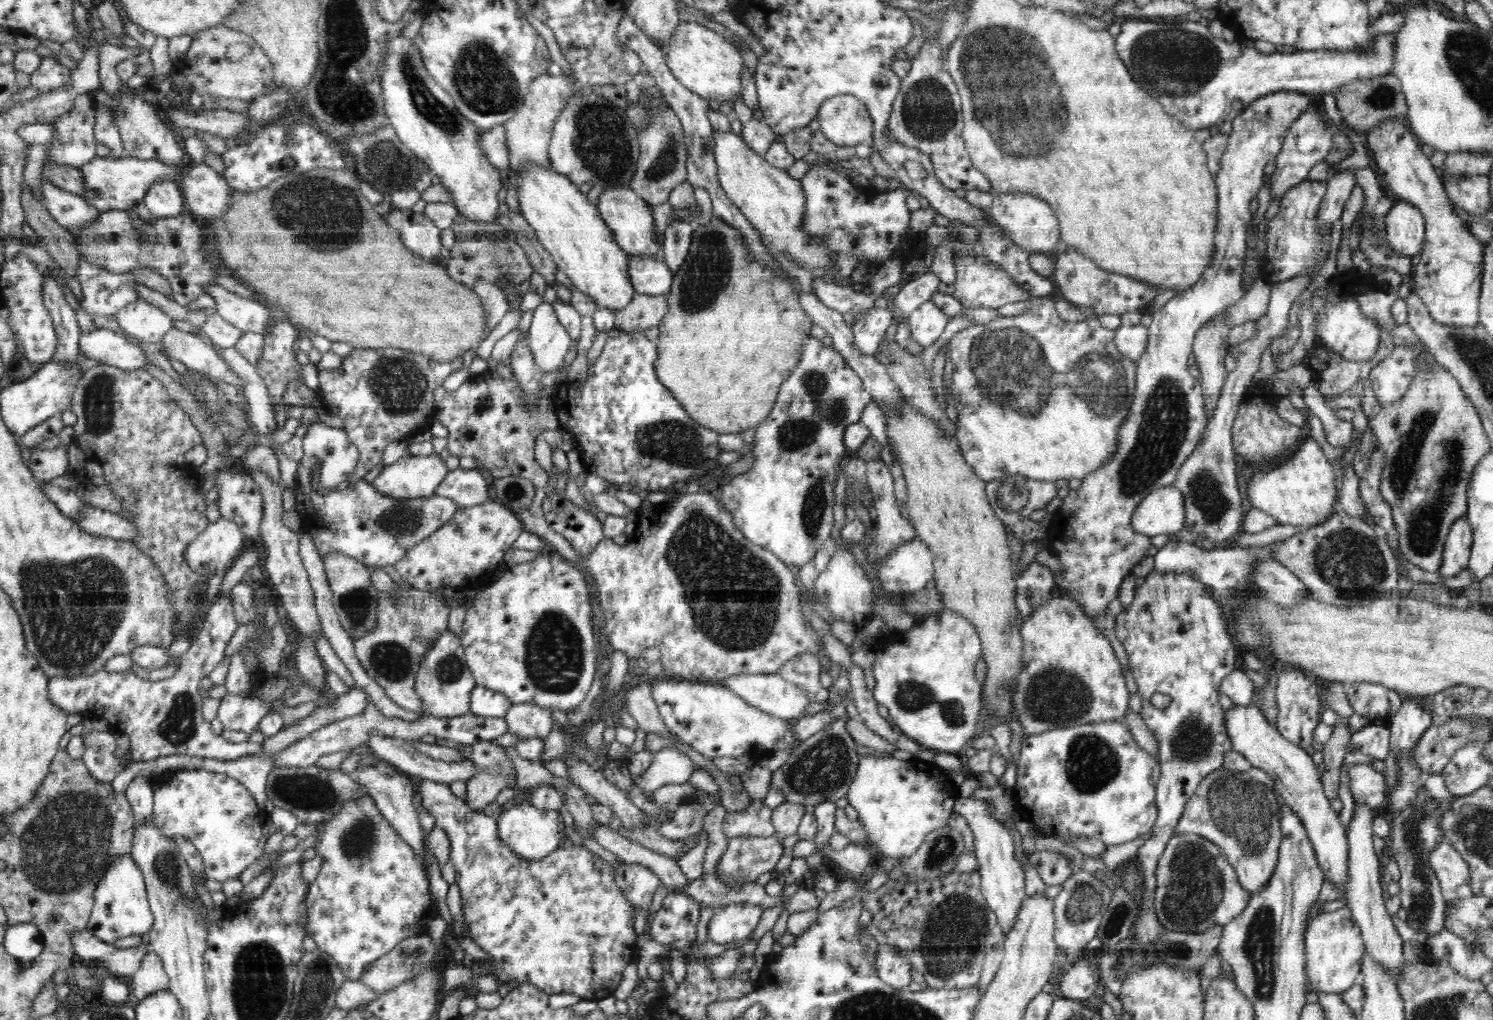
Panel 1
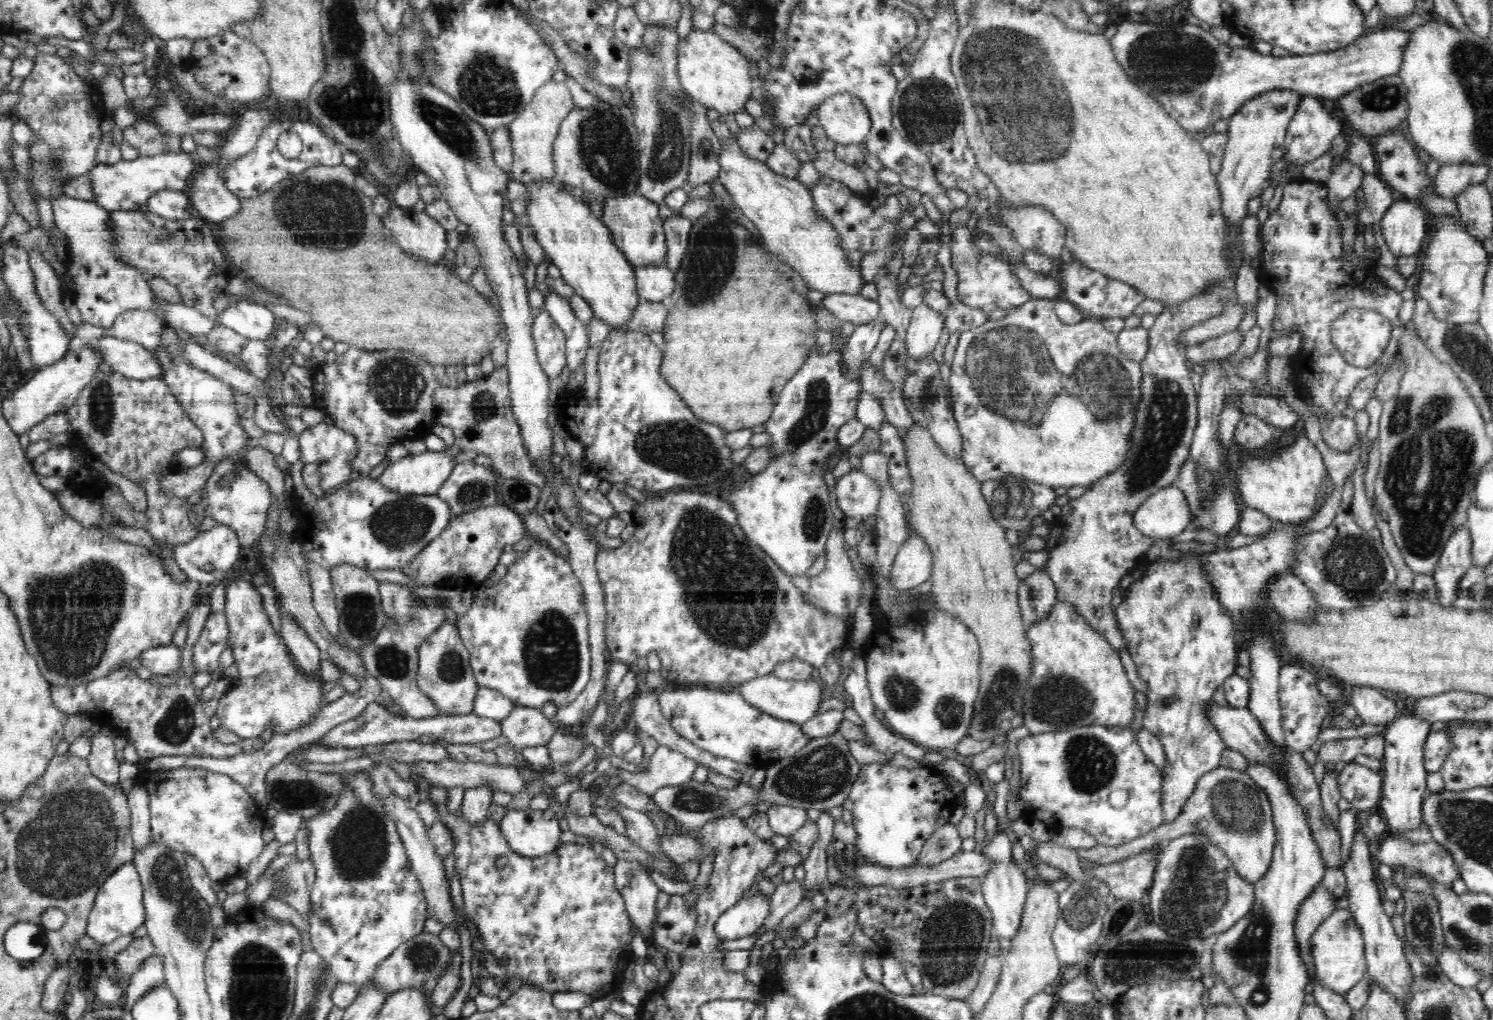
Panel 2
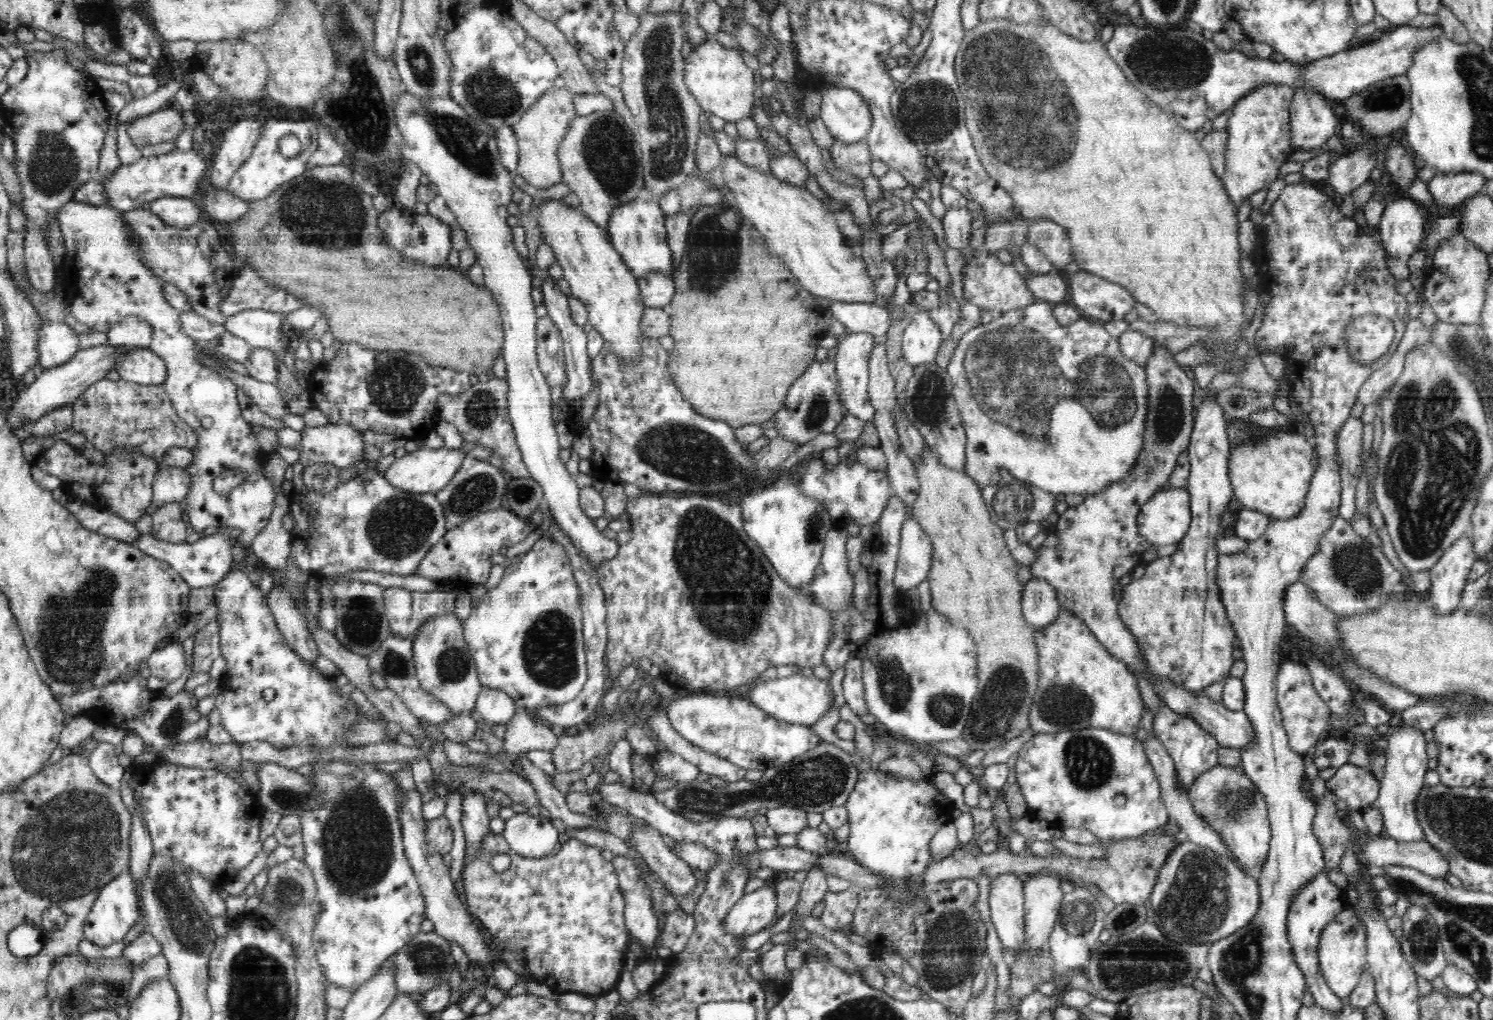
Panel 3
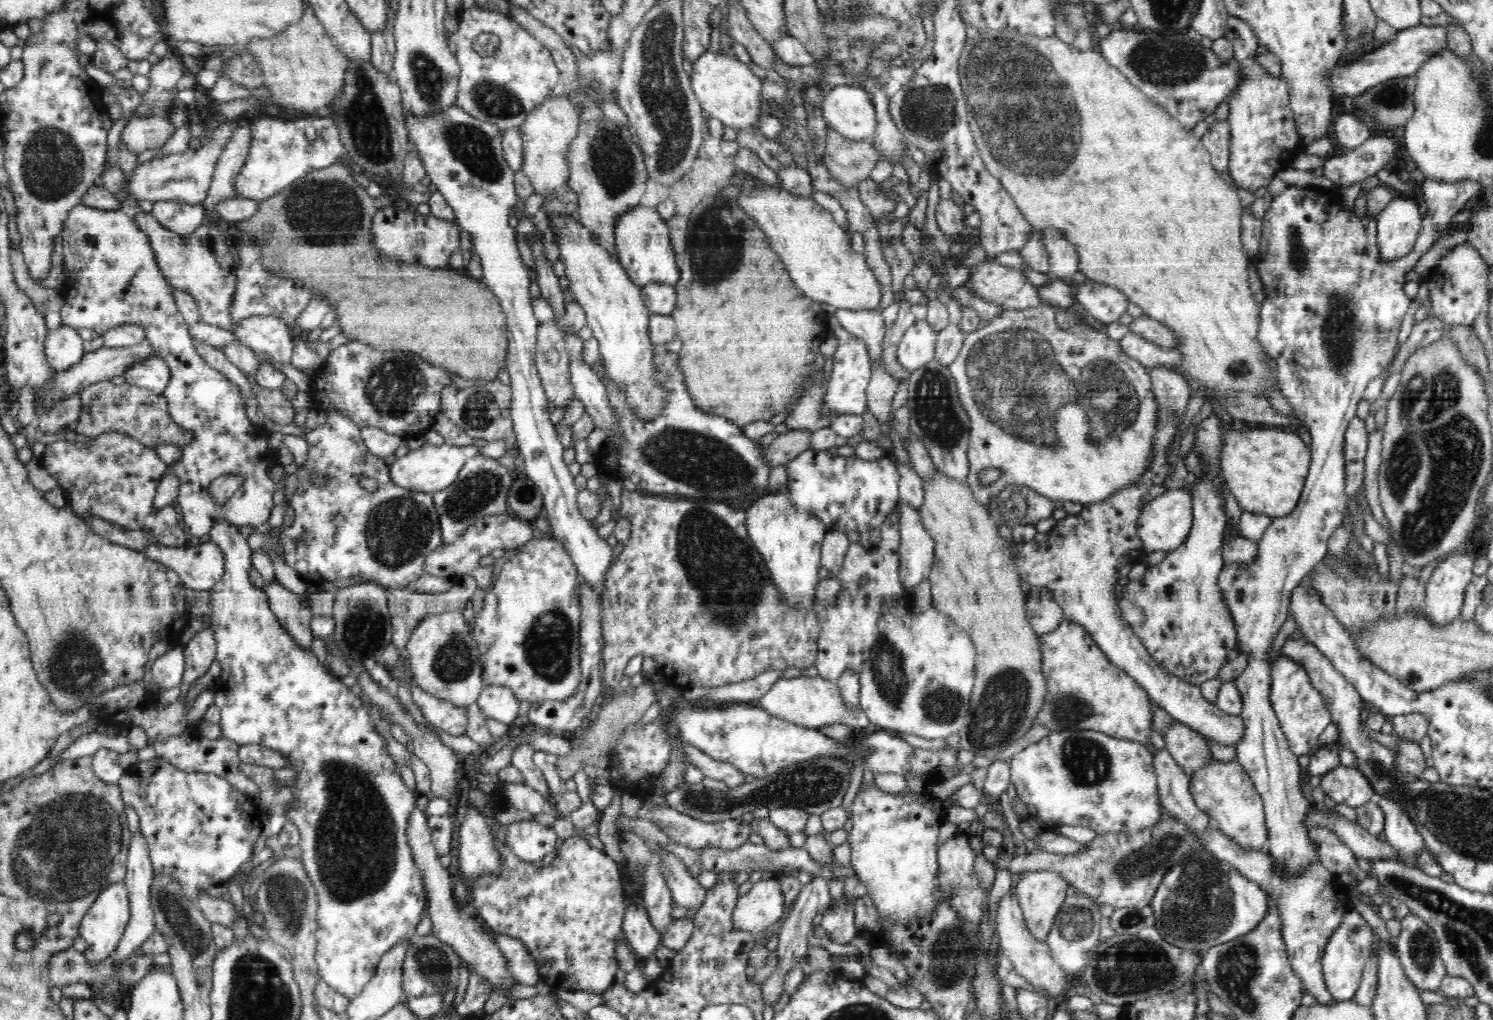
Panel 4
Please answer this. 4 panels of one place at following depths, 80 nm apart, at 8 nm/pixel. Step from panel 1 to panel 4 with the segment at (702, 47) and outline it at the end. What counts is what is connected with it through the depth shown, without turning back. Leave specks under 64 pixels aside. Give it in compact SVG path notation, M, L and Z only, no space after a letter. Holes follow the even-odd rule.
M708 50L694 62L692 68L690 86L703 110L709 112L712 118L720 120L724 127L732 126L737 131L758 128L758 118L768 102L762 95L762 80L754 75L748 65L739 59Z

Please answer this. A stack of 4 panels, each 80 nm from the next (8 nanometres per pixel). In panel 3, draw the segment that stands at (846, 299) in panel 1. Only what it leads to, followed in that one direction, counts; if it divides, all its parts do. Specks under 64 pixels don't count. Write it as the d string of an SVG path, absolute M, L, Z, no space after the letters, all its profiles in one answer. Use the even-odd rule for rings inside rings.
M832 302L830 310L851 333L866 333L874 337L874 345L885 343L893 320L882 303Z

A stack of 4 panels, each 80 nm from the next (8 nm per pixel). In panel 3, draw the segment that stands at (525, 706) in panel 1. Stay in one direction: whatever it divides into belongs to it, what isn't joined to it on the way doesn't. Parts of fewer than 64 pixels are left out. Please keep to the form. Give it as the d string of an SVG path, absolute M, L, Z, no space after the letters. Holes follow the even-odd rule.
M518 709L513 720L506 724L503 742L504 753L518 755L532 750L554 751L558 737L554 728L536 719L533 713Z

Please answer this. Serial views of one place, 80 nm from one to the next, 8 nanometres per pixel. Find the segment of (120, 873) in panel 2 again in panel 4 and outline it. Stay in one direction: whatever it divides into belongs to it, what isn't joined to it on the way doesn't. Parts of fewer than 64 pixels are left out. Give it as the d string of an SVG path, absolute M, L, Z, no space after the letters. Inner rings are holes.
M122 880L116 884L107 886L90 906L89 910L81 920L78 932L88 943L88 948L83 953L84 958L89 962L100 962L113 956L113 952L118 947L119 940L130 918L129 896Z

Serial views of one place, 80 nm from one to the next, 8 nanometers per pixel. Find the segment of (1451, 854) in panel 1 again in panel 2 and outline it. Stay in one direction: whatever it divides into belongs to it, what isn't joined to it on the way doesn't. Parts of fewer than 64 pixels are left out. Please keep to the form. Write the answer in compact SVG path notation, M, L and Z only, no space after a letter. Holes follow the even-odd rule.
M1385 835L1377 845L1372 846L1373 860L1376 865L1386 864L1386 866L1401 866L1403 869L1421 870L1423 874L1427 874L1432 881L1436 881L1448 888L1452 888L1452 882L1460 878L1460 873L1452 855L1434 840L1424 840L1419 843L1410 843L1400 837Z

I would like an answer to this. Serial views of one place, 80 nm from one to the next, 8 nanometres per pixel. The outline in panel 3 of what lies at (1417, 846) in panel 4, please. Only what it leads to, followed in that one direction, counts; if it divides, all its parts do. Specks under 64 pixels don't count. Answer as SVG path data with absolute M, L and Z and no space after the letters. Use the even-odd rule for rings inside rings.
M1395 722L1392 730L1381 741L1387 752L1386 768L1382 776L1379 795L1371 808L1378 808L1383 817L1384 836L1398 842L1416 842L1422 840L1422 828L1418 825L1416 797L1425 784L1425 776L1429 771L1427 744L1422 731L1398 726Z

